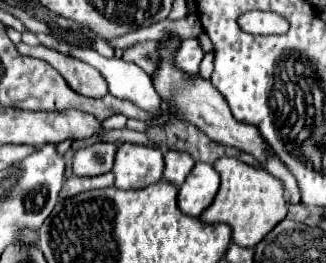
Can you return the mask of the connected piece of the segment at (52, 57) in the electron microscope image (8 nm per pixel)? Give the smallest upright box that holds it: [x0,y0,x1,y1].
[17,42,107,98]

